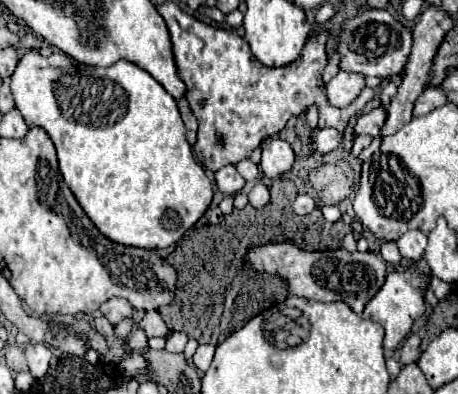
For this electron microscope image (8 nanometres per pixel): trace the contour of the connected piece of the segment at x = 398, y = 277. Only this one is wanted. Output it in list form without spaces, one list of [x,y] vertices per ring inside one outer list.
[[[415,268],[411,270],[397,270],[397,272],[389,272],[385,278],[383,288],[373,296],[373,300],[365,306],[363,310],[363,318],[365,320],[373,320],[377,324],[381,324],[385,328],[385,340],[383,340],[383,348],[387,352],[393,352],[409,334],[413,320],[417,320],[419,316],[425,314],[425,300],[423,300],[423,290],[429,282],[429,276],[419,276]]]

